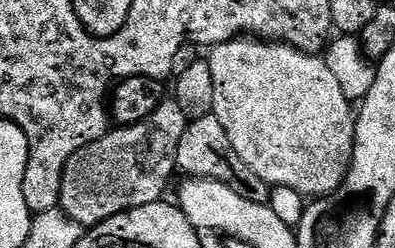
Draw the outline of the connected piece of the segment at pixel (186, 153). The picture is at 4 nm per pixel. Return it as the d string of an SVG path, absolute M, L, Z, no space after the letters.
M213 115L202 117L188 124L185 135L181 135L181 147L177 147L177 159L175 160L178 172L191 179L201 181L220 181L225 183L241 199L249 199L249 203L258 205L270 205L272 186L266 185L249 167L241 160L241 155L233 151L233 143L229 143L229 135L225 135L225 127Z

